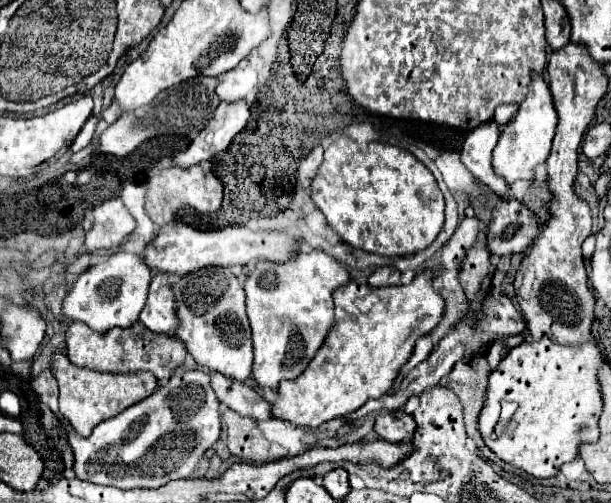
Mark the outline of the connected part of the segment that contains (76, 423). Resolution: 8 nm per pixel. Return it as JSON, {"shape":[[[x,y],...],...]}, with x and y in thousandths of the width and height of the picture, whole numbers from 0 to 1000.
{"shape":[[[93,698],[83,716],[83,740],[97,763],[97,823],[123,851],[129,867],[149,867],[155,843],[178,835],[182,827],[201,819],[214,803],[241,791],[257,771],[257,751],[244,740],[211,740],[211,744],[169,744],[146,732],[126,732],[113,712]]]}

